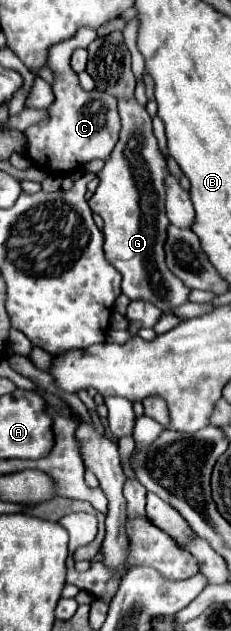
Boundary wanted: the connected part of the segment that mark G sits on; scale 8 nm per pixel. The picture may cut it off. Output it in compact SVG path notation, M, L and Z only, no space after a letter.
M118 101L118 111L122 117L120 139L110 153L104 169L98 171L100 185L92 195L90 209L104 219L104 255L106 261L122 275L122 293L132 301L148 301L170 313L168 305L188 303L190 289L170 273L164 259L166 243L166 159L158 151L156 137L152 133L152 119L146 109L130 101Z

